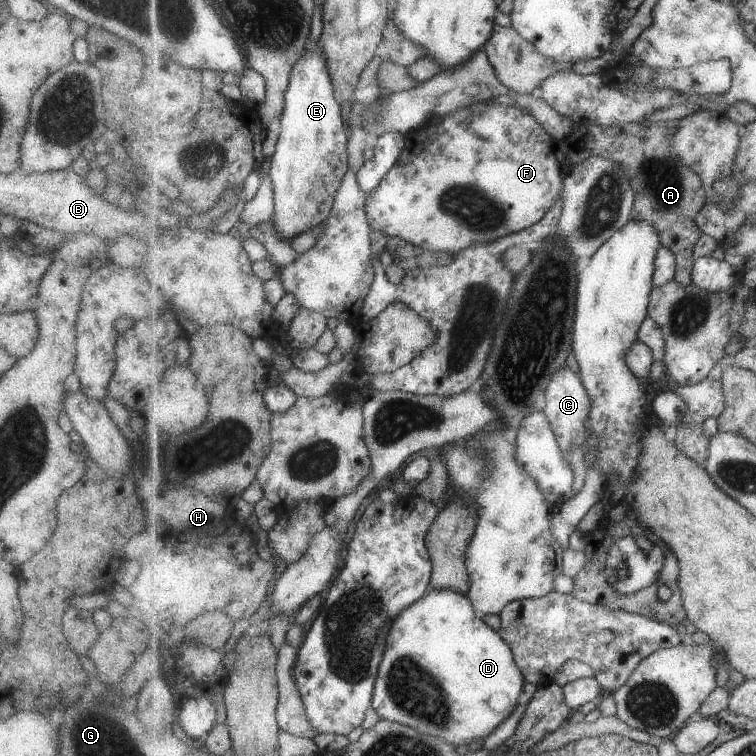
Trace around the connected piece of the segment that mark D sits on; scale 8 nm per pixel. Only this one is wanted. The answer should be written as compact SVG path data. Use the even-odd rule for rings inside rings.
M430 588L415 604L411 604L409 608L405 608L403 614L397 616L397 619L393 622L393 626L391 626L391 632L389 632L389 638L387 638L387 648L389 650L385 650L385 658L383 658L380 664L378 678L374 688L372 707L379 712L379 716L382 719L411 726L411 728L415 728L421 734L429 734L429 736L443 738L445 742L449 742L453 746L461 746L462 744L473 742L473 740L479 740L479 738L485 739L491 732L495 732L497 726L501 726L501 722L505 718L509 718L509 714L513 712L517 704L525 700L523 688L525 688L526 678L523 672L521 672L521 668L517 666L512 647L501 636L500 631L493 630L485 620L481 619L481 616L477 614L468 595L461 594L456 590L437 590L437 588Z

